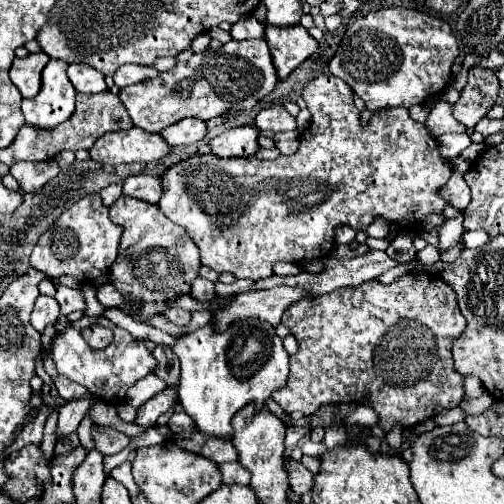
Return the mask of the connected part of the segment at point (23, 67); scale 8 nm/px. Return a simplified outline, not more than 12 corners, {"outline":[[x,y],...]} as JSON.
{"outline":[[45,52],[15,58],[11,80],[33,98],[41,90]]}

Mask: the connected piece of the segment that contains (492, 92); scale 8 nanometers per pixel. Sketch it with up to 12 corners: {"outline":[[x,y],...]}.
{"outline":[[469,70],[453,106],[455,120],[473,128],[495,104],[497,72]]}

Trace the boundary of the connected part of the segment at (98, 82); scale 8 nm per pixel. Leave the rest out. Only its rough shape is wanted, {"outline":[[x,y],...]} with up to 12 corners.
{"outline":[[69,64],[67,76],[81,94],[107,88],[103,74],[85,64]]}

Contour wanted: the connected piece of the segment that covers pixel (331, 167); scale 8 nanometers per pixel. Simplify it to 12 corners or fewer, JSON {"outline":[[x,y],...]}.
{"outline":[[303,88],[277,160],[195,154],[157,206],[237,278],[329,256],[335,228],[415,230],[451,162],[405,108],[367,124]]}

